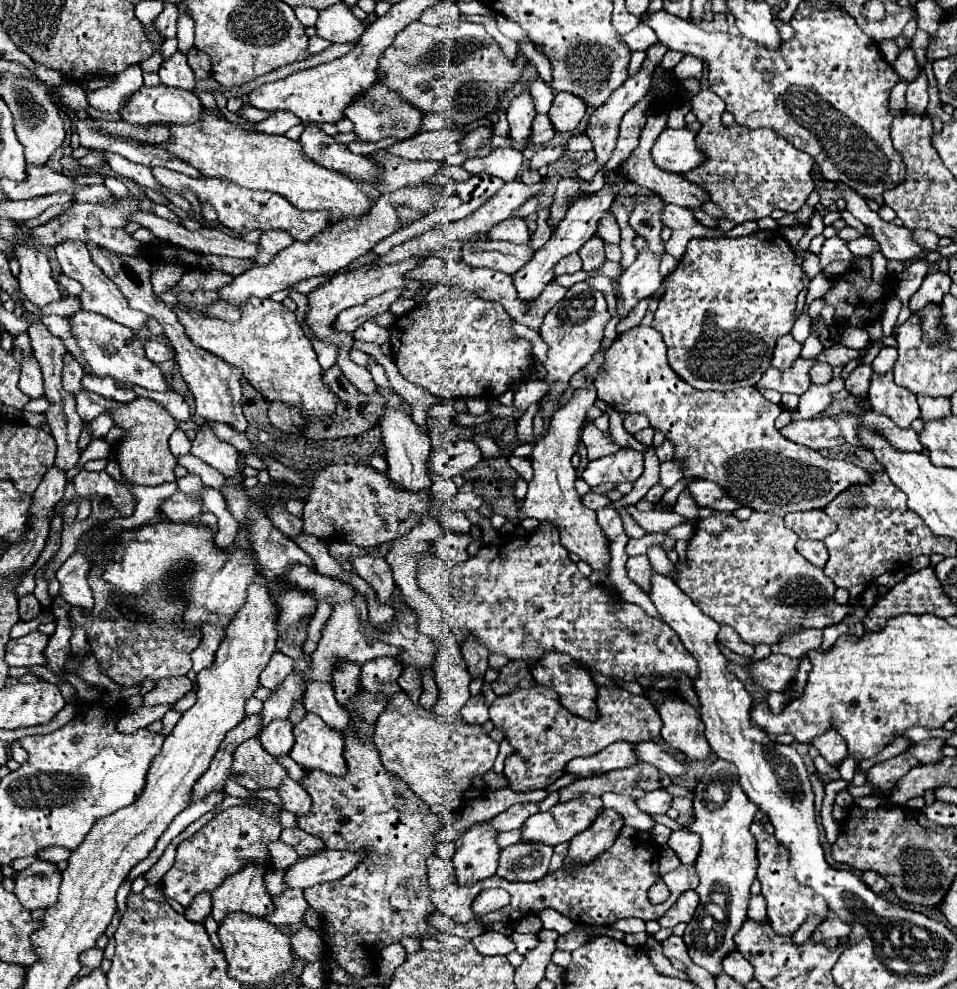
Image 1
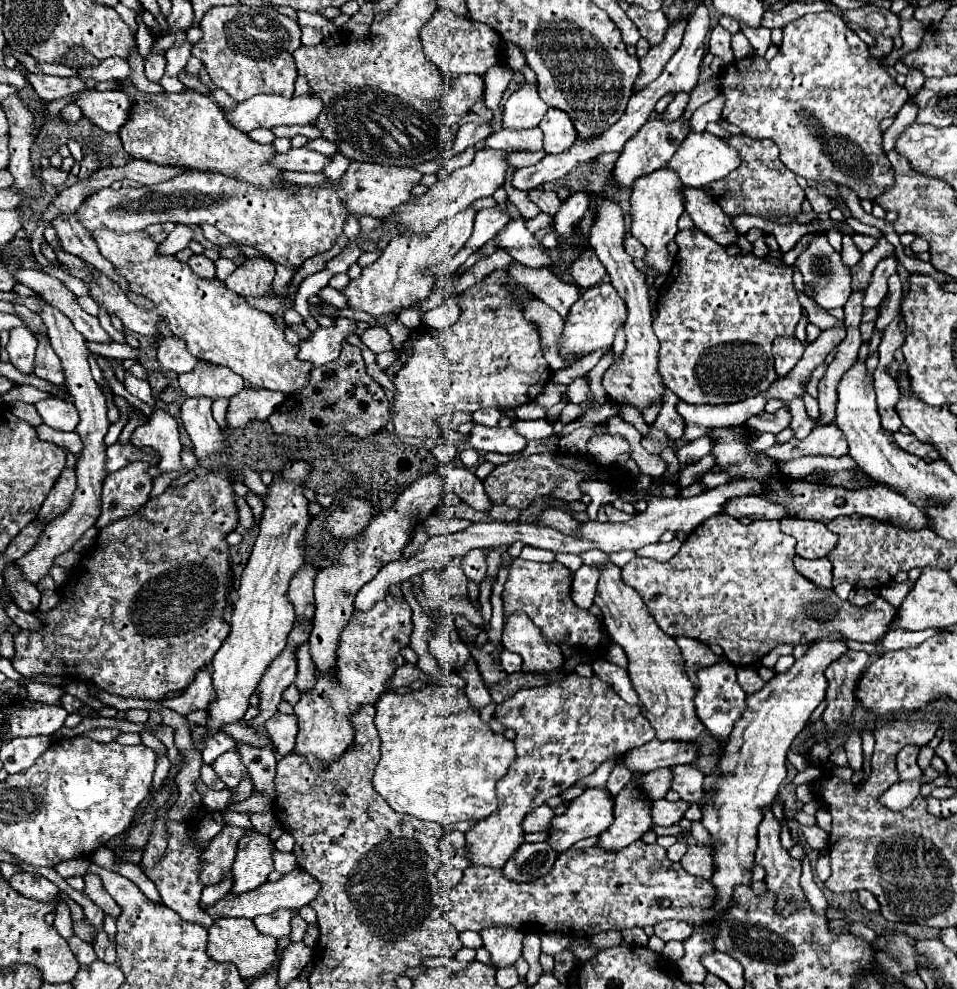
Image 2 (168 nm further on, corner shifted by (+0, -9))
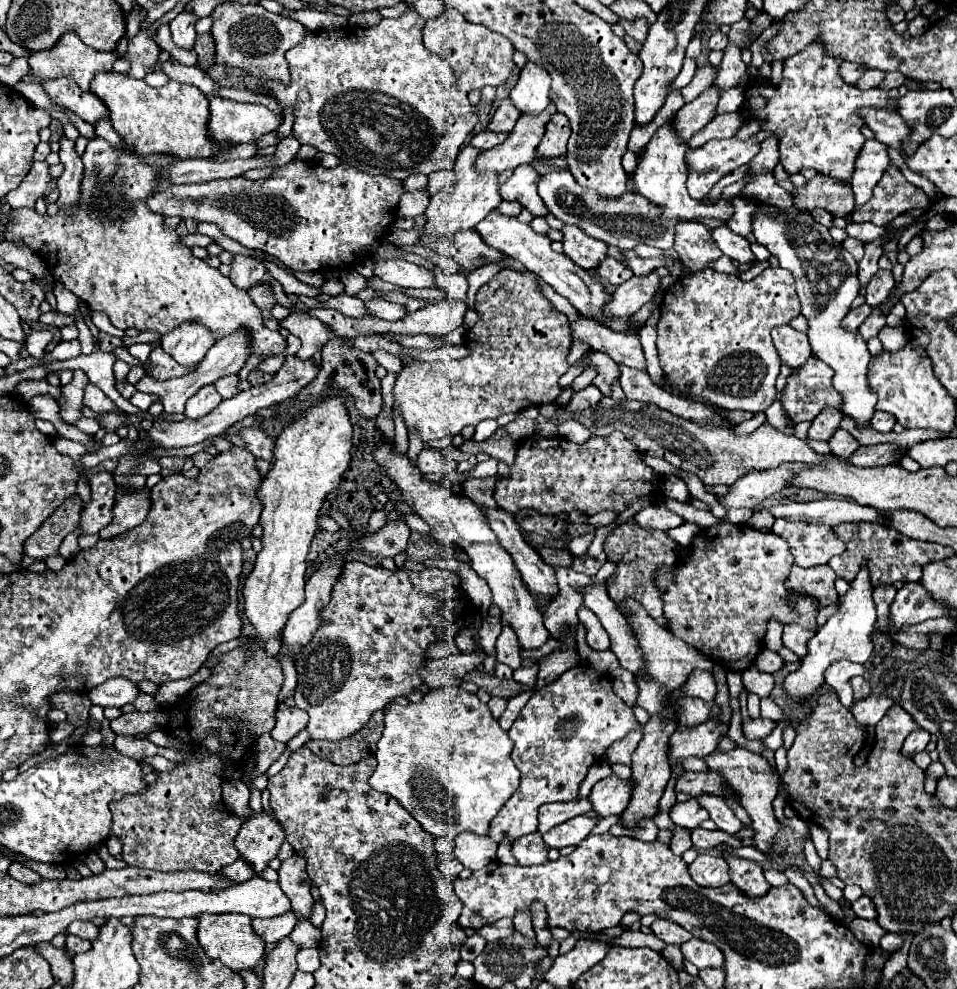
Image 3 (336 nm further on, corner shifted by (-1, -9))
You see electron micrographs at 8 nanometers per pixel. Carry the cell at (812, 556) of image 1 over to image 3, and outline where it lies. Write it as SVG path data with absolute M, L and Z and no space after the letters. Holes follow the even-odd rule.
M794 564L788 578L788 586L794 588L796 592L818 598L820 606L828 606L838 602L834 580L836 580L836 574L828 564L812 566L812 568L800 568Z

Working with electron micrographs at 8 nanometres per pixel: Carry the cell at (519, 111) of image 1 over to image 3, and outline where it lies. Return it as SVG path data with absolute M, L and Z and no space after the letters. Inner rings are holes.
M526 62L516 86L510 92L510 100L520 110L520 114L538 116L550 104L548 90L550 90L548 72L542 66Z

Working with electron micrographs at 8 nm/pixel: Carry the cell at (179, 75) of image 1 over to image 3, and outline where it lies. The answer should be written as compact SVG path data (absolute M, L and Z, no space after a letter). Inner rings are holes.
M182 12L178 14L172 22L170 22L170 30L172 30L172 40L178 48L184 50L192 50L194 48L194 40L196 40L196 32L194 32L194 24L196 24L196 16Z

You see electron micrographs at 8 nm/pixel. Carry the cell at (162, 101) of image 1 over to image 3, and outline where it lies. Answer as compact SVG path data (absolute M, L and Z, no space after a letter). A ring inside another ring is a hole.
M56 78L42 84L52 100L56 100L60 106L72 110L78 114L84 122L96 124L98 120L110 116L110 110L106 108L104 100L98 98L90 90L82 90L72 78Z

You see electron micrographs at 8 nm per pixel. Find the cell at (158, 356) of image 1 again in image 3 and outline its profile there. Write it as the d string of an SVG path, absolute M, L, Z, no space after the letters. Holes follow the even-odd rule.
M186 322L184 326L164 334L160 344L164 352L168 352L180 366L186 368L196 366L214 346L212 334L208 334L204 326L196 326L196 322Z

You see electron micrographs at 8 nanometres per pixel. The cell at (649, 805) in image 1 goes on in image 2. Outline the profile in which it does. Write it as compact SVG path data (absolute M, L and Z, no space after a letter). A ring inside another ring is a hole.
M663 798L663 800L655 800L653 802L651 816L653 816L653 822L657 826L675 826L685 816L687 808L689 808L689 804L683 802L683 800L669 802L669 800Z

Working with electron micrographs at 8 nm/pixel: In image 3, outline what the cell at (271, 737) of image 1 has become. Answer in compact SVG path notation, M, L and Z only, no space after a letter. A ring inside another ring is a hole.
M280 708L276 712L276 726L272 728L272 738L276 742L288 742L290 738L294 738L302 728L306 728L308 722L308 714L304 714L304 710L296 710L296 708Z

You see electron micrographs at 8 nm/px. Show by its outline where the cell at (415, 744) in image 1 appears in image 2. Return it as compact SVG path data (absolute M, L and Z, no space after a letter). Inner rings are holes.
M433 684L433 686L425 686L423 690L417 690L417 692L409 692L409 694L395 694L395 692L385 692L379 702L375 704L377 708L377 714L375 714L375 726L379 730L379 738L381 738L381 760L375 768L375 774L373 774L373 788L389 802L389 806L395 810L395 812L401 812L401 814L409 814L409 816L415 816L419 820L425 820L425 822L439 822L441 826L447 826L447 824L453 824L453 822L461 822L461 820L483 820L487 816L493 814L493 810L497 808L497 792L495 792L495 784L507 774L507 770L511 768L511 762L515 762L515 748L513 748L513 742L507 740L503 734L495 734L489 724L485 724L481 718L479 718L479 710L475 710L465 692L455 688L455 686L441 686L441 684Z

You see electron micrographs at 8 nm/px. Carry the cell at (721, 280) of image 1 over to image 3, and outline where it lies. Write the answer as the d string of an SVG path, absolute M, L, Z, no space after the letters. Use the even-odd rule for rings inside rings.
M684 220L684 222L678 222L676 224L676 242L674 242L674 250L678 252L678 258L682 262L682 266L686 266L690 270L690 274L686 276L678 276L678 280L664 292L664 298L662 298L662 304L660 304L660 310L662 310L662 316L660 316L660 322L658 322L658 340L656 340L656 346L658 346L658 358L660 358L660 366L664 370L664 378L668 380L670 388L676 390L676 392L684 392L684 394L692 394L694 398L704 398L708 400L710 404L714 406L720 406L720 408L728 408L728 410L748 410L748 412L762 412L766 410L774 396L776 396L776 378L778 378L778 372L780 372L780 358L776 354L776 348L772 344L772 338L770 338L770 330L774 326L782 326L782 324L790 324L798 314L800 314L800 302L798 302L798 294L794 290L794 278L792 278L792 272L784 270L784 268L766 268L760 276L756 276L754 280L750 282L744 282L740 280L738 276L734 274L722 274L722 272L716 272L712 270L708 264L712 264L714 260L718 260L722 254L720 254L720 248L716 248L716 244L712 242L712 236L708 234L706 226L702 226L702 222L698 220Z

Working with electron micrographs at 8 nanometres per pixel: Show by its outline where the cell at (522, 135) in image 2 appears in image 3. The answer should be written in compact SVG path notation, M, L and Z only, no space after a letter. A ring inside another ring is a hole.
M484 130L484 132L476 134L476 136L472 138L470 144L472 144L476 150L488 150L488 148L498 146L500 142L504 142L506 136L508 136L508 134L496 134L496 132L488 132L488 130Z

